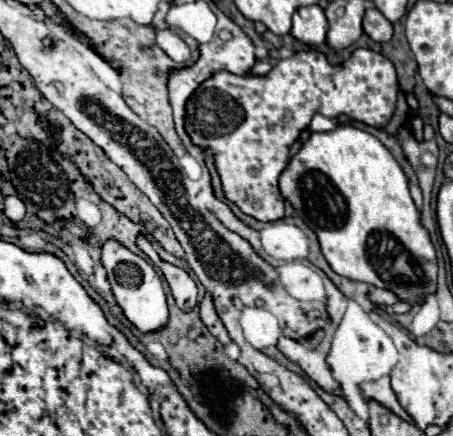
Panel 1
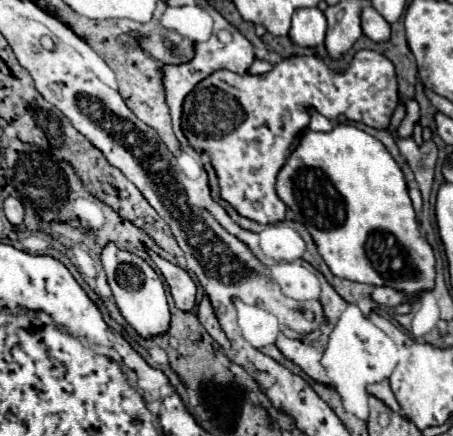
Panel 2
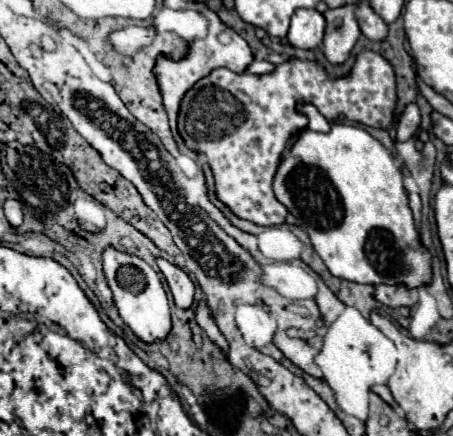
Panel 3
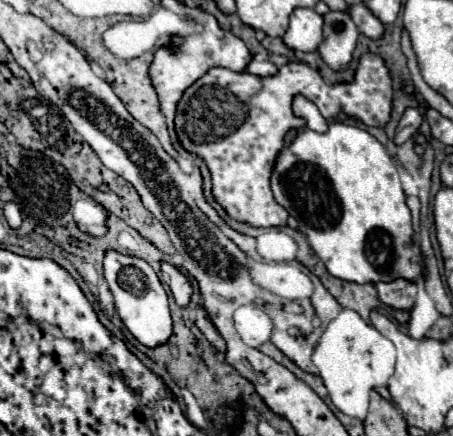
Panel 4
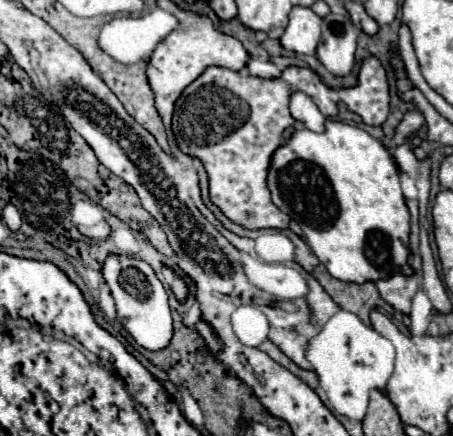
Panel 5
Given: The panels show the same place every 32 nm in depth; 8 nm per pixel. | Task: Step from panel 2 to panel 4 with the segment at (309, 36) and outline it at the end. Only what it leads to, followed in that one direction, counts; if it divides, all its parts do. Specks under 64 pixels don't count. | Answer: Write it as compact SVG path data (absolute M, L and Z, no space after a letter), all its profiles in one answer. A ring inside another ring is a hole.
M294 8L290 16L290 26L282 36L282 42L290 50L316 52L322 40L322 24L322 16L316 14L312 8Z

